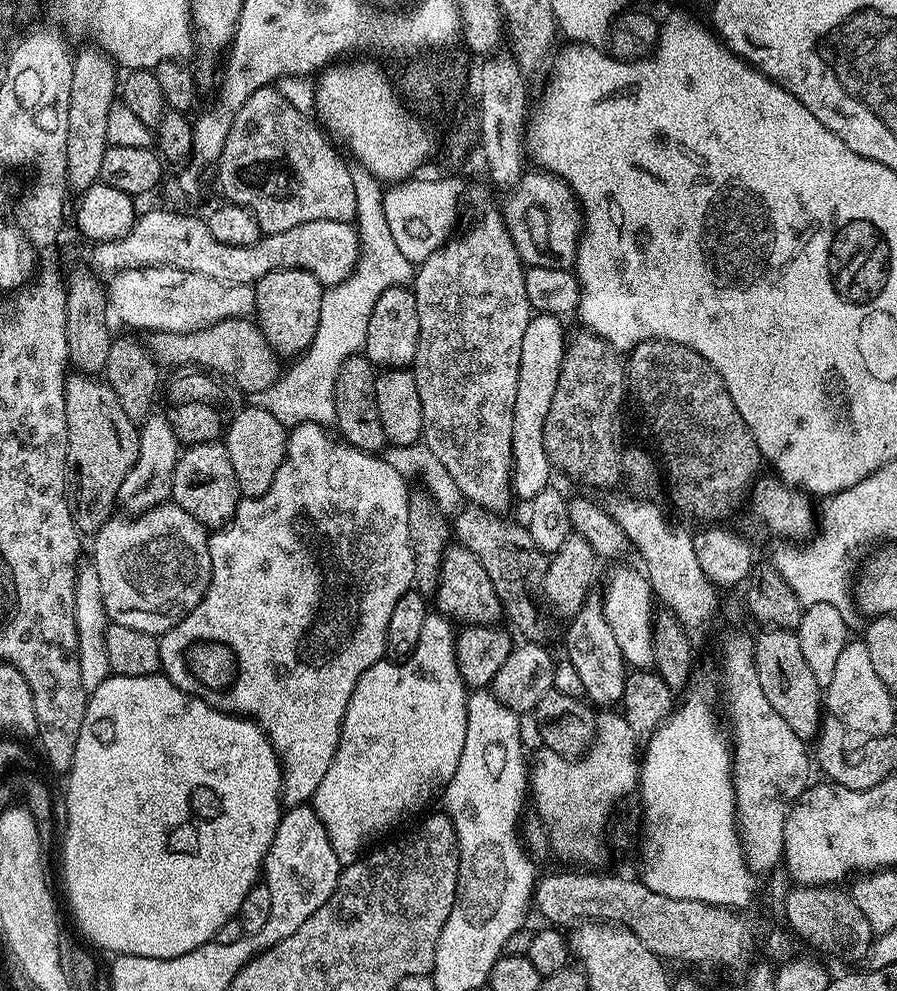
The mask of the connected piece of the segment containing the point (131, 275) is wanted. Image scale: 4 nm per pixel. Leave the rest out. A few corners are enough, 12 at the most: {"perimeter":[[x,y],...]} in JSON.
{"perimeter":[[170,266],[107,281],[132,328],[193,332],[256,311],[251,284]]}

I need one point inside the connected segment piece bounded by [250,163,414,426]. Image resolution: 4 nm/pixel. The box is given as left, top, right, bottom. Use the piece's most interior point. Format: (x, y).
(305, 395)

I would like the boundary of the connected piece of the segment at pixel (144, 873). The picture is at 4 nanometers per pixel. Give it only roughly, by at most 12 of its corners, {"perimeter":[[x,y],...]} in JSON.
{"perimeter":[[88,697],[64,888],[116,956],[215,941],[282,815],[256,721]]}

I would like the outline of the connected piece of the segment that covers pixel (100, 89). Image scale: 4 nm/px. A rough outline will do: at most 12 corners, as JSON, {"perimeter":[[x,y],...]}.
{"perimeter":[[98,46],[72,57],[68,187],[94,186],[109,148],[118,65]]}

